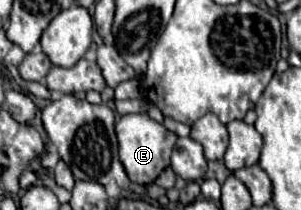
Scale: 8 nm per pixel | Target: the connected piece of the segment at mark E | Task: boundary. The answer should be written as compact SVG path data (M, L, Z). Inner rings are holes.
M123 115L117 125L117 141L119 141L119 157L125 167L125 173L137 185L153 183L159 173L169 165L171 149L177 141L177 135L165 129L161 123L149 119L149 115Z

